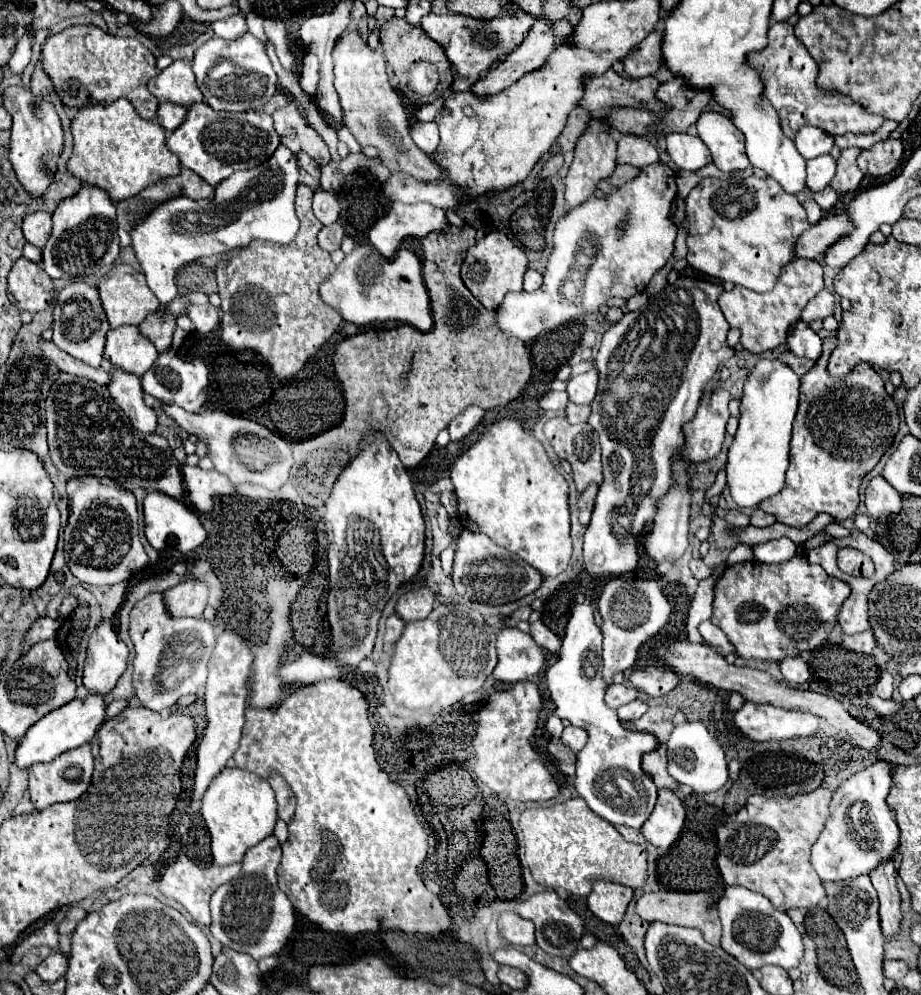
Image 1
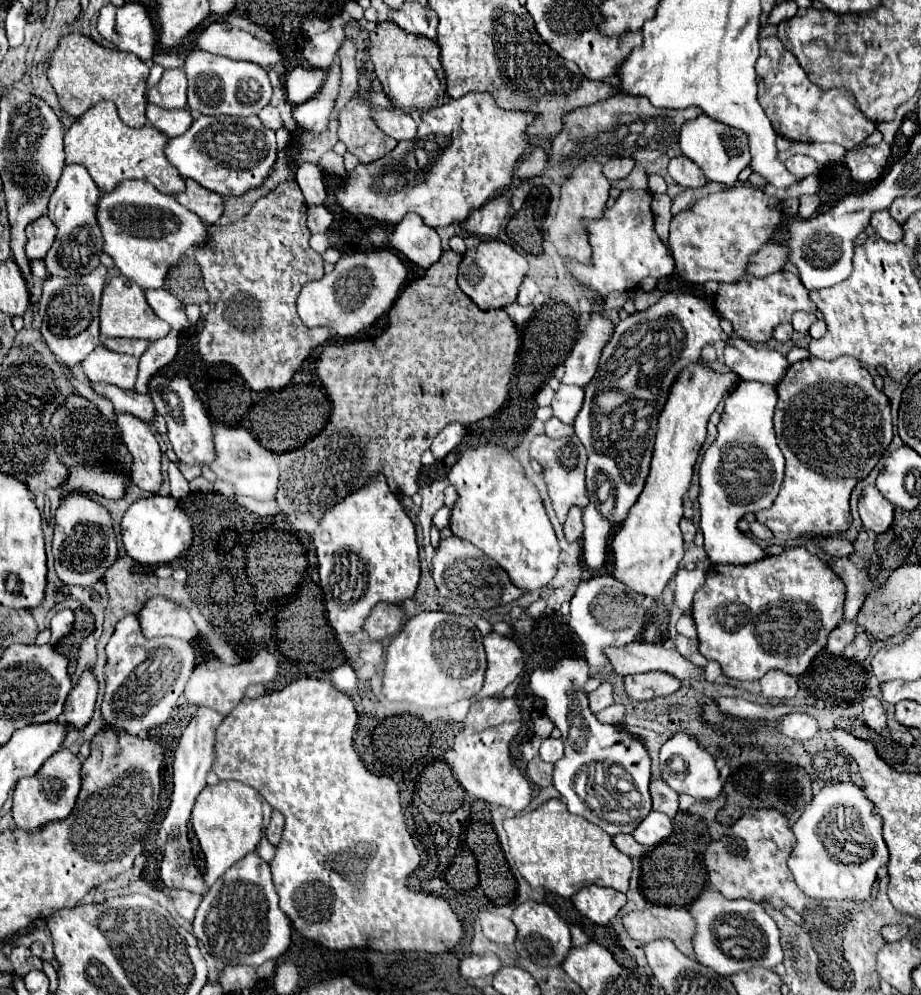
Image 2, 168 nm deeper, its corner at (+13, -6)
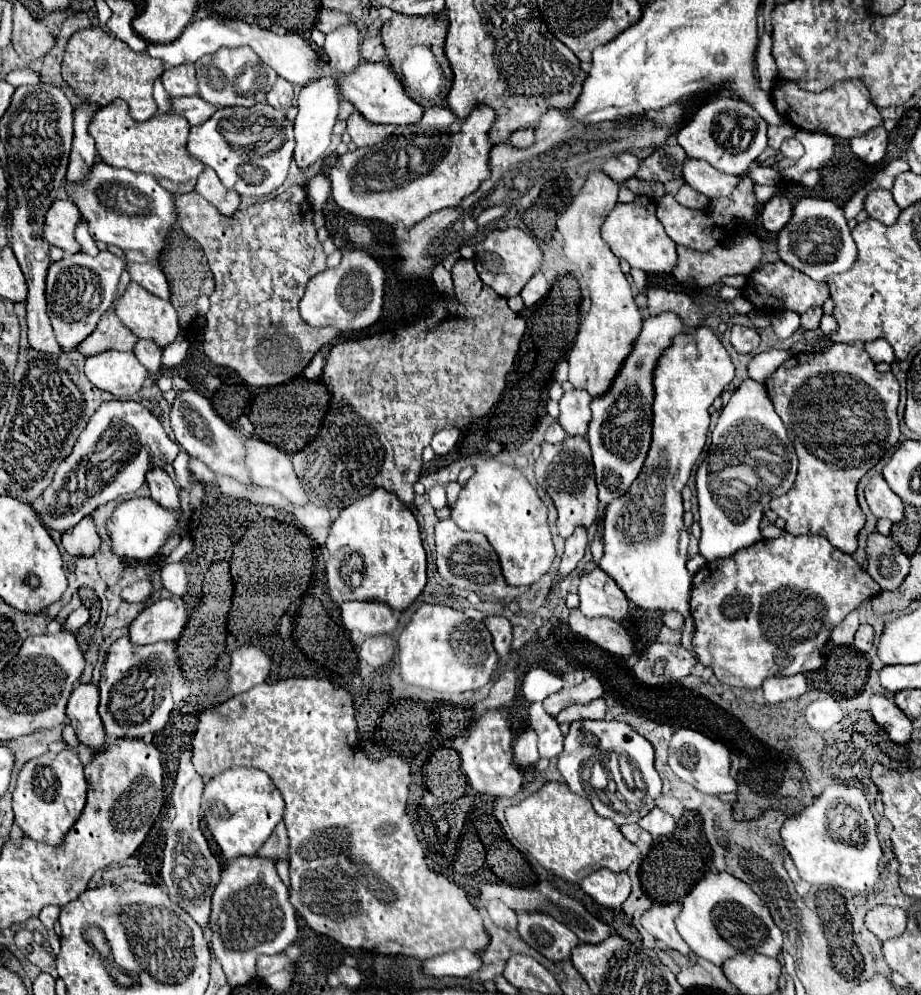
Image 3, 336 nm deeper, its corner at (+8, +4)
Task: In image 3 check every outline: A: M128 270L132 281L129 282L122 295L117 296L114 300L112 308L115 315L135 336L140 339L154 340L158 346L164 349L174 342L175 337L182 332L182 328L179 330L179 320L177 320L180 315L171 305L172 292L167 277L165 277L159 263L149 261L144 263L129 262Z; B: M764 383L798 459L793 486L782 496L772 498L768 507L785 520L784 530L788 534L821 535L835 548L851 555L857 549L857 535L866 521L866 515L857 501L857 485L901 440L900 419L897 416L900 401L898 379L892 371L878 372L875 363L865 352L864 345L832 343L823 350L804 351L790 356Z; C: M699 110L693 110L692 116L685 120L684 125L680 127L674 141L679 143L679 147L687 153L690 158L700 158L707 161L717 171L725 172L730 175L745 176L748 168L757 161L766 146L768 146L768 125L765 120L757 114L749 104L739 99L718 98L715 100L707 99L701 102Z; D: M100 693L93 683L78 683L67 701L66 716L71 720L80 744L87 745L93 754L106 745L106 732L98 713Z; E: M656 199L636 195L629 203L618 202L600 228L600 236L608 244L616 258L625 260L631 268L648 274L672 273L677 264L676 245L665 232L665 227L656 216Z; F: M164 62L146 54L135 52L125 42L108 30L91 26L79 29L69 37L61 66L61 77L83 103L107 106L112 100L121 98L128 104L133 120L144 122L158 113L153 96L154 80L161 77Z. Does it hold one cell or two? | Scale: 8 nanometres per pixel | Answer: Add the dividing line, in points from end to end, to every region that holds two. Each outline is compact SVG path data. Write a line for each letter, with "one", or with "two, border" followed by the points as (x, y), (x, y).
A: two, border (132, 281), (136, 281), (159, 298), (169, 301)
B: one
C: one
D: one
E: one
F: one

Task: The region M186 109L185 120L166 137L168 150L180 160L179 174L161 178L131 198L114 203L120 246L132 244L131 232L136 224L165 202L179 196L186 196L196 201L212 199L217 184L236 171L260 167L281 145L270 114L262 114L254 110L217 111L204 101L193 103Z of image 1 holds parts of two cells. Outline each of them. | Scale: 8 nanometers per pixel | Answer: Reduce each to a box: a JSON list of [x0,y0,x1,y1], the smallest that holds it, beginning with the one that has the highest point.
[[166,101,281,186],[114,167,214,246]]

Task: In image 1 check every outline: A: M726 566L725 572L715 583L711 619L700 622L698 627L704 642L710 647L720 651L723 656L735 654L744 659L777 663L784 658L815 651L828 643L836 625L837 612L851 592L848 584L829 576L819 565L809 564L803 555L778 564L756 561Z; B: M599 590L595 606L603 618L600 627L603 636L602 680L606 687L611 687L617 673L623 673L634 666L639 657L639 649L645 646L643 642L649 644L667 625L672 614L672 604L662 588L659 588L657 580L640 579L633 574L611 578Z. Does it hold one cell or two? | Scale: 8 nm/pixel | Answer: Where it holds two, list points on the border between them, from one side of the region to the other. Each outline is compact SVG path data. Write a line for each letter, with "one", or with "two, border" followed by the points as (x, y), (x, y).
A: two, border (709, 620), (725, 634), (734, 646), (737, 654)
B: one

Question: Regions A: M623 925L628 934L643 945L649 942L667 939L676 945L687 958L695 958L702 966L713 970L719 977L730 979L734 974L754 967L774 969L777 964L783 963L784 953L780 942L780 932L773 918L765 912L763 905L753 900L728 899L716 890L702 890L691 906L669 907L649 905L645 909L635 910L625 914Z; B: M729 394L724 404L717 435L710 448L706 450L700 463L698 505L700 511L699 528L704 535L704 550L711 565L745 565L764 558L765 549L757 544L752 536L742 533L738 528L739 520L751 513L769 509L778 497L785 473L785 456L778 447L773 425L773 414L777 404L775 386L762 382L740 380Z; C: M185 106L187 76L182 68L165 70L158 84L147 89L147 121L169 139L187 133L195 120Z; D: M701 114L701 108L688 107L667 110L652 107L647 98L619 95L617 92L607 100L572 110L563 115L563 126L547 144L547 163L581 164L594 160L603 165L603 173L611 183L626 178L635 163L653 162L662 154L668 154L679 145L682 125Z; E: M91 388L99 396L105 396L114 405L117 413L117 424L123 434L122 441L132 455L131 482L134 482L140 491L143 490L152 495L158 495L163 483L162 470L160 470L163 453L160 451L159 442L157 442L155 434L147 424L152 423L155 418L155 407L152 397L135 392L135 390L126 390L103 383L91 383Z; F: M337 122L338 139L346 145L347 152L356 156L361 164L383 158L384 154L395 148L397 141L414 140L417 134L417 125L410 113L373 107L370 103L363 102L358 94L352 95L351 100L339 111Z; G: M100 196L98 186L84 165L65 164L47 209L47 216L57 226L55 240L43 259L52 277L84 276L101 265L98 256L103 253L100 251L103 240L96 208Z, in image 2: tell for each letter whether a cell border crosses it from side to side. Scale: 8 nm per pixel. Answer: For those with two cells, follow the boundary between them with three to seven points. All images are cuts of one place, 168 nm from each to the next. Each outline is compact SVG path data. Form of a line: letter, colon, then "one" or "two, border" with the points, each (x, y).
A: two, border (687, 909), (694, 922), (694, 932), (691, 935), (691, 947), (694, 957)
B: one
C: two, border (147, 103), (155, 103), (165, 108), (184, 108)
D: two, border (635, 162), (630, 157), (617, 156), (612, 157), (603, 165)
E: two, border (117, 413), (129, 412), (146, 423)
F: two, border (373, 107), (371, 116), (379, 129), (397, 140)
G: one

